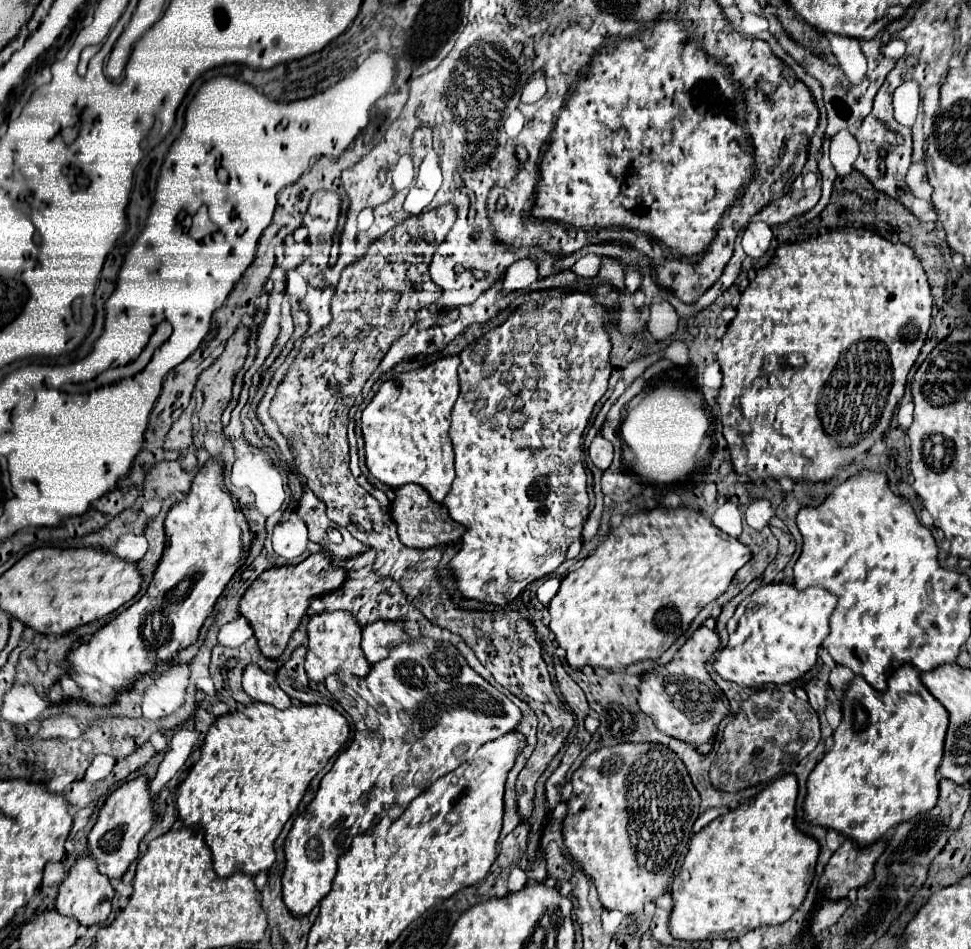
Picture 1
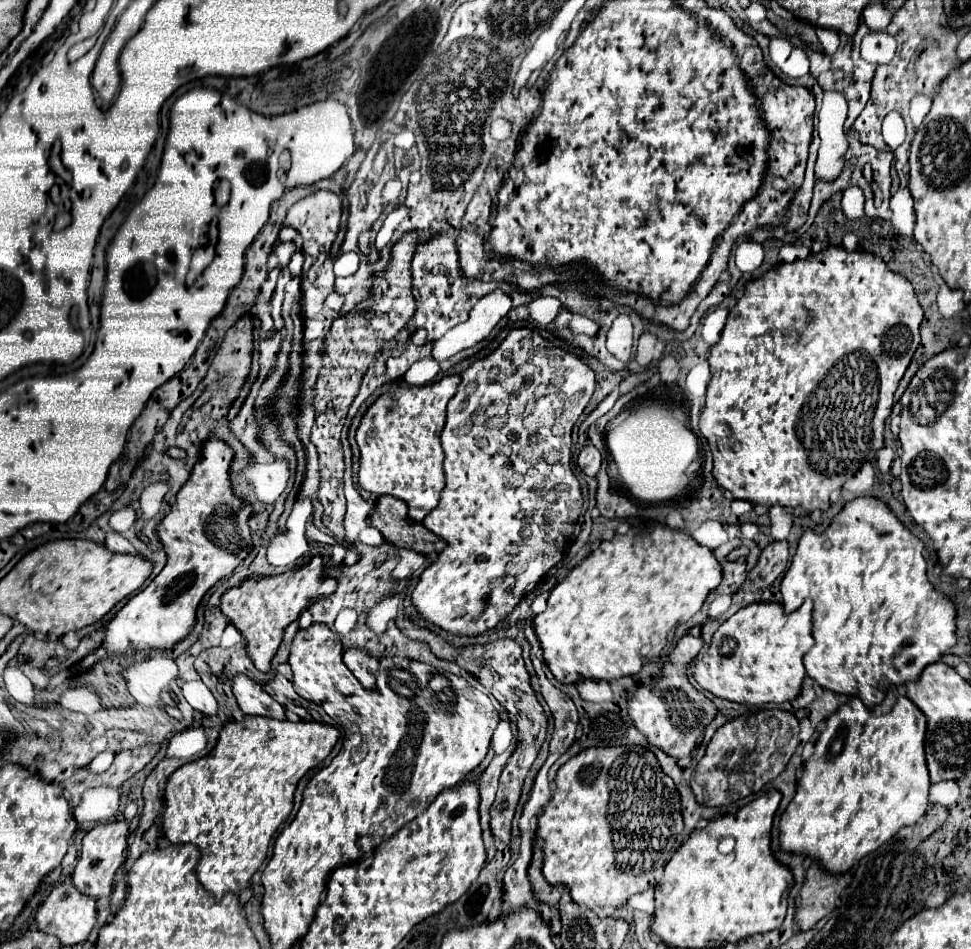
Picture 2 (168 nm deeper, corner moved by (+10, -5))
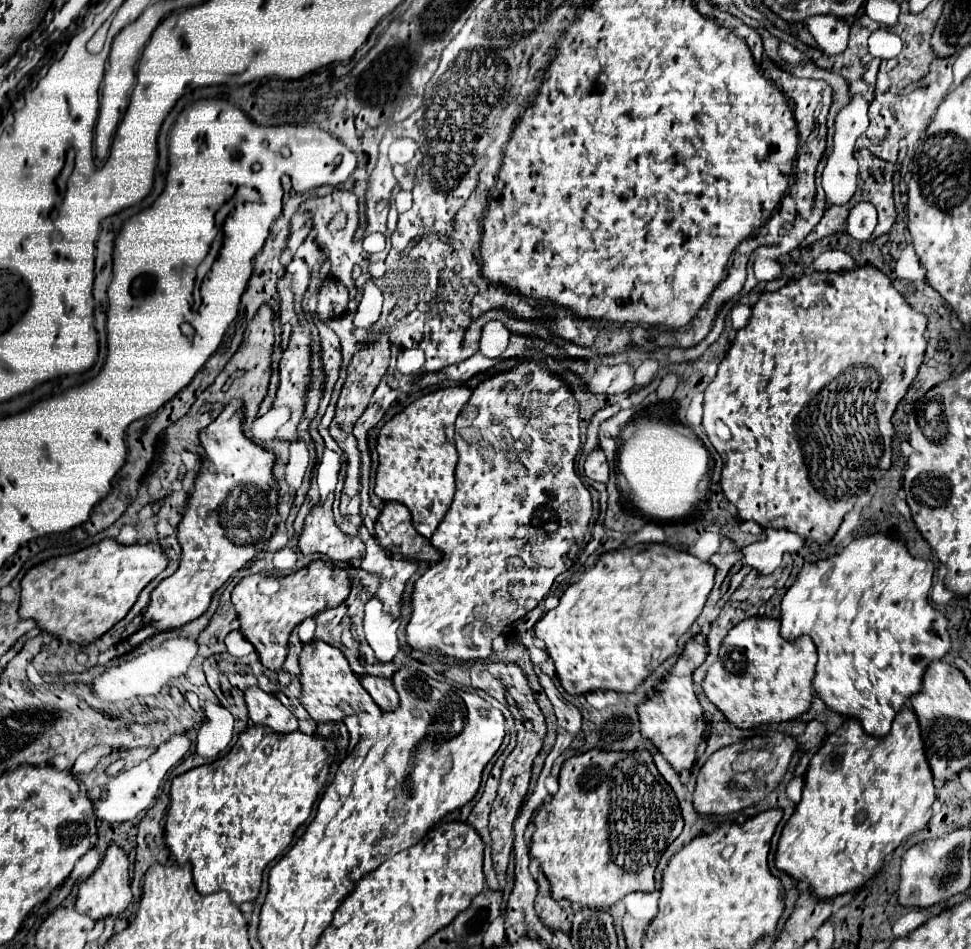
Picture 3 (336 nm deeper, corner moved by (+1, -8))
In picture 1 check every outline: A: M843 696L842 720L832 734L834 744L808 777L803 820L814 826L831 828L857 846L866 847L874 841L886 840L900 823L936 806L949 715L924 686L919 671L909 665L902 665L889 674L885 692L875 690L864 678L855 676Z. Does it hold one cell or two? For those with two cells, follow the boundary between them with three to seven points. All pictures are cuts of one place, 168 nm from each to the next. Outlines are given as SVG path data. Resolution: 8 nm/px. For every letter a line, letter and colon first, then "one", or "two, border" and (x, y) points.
A: one

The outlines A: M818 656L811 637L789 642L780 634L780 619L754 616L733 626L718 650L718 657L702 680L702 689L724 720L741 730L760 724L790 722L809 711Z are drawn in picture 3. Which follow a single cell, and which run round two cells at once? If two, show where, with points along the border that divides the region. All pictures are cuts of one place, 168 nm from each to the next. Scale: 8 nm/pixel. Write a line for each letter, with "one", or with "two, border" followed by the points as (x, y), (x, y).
A: one

